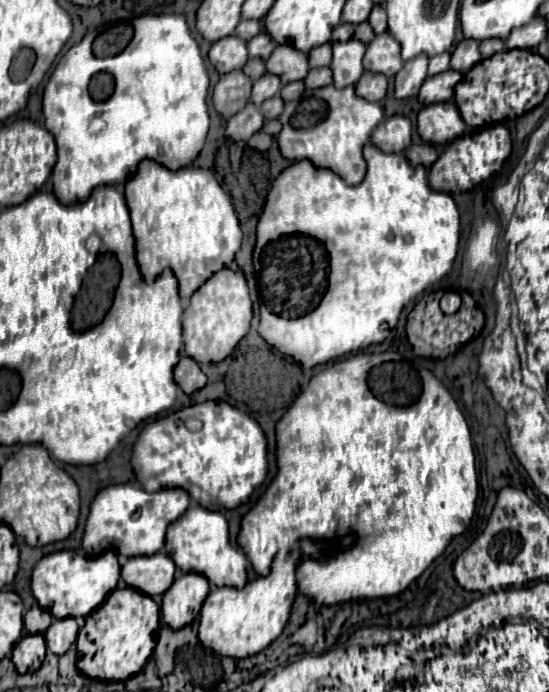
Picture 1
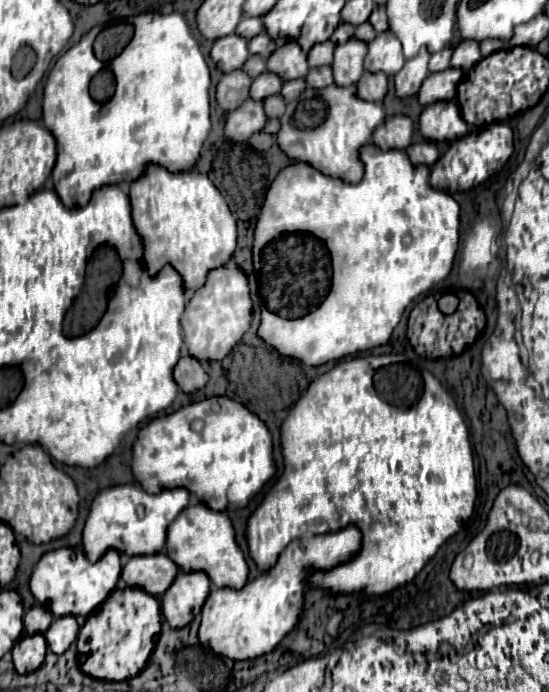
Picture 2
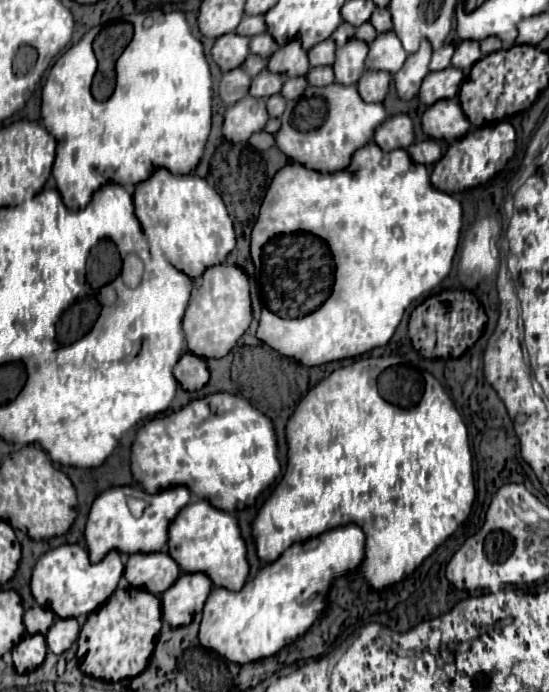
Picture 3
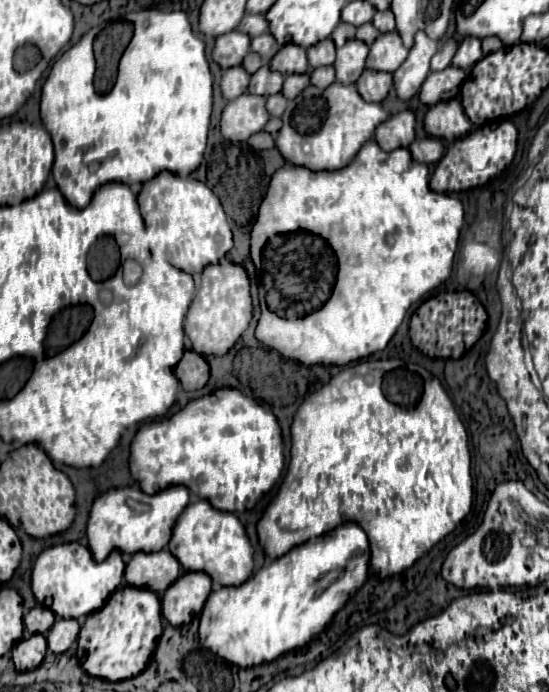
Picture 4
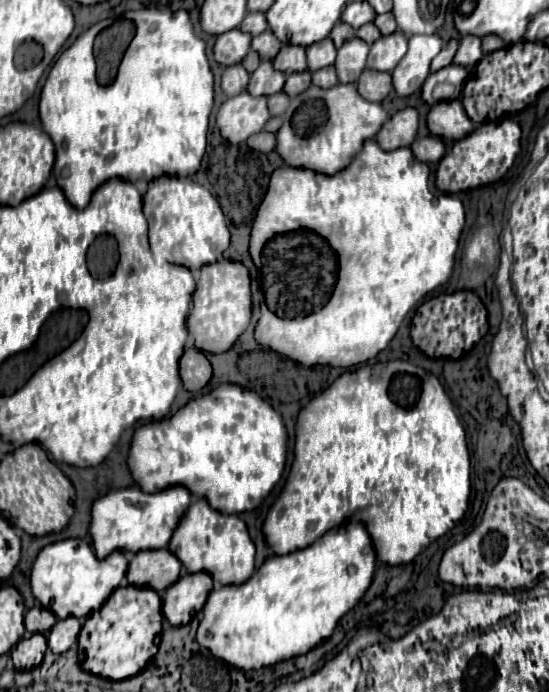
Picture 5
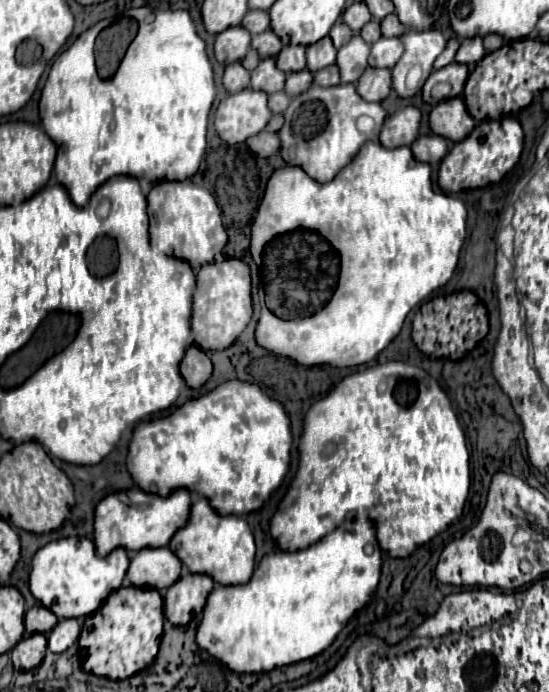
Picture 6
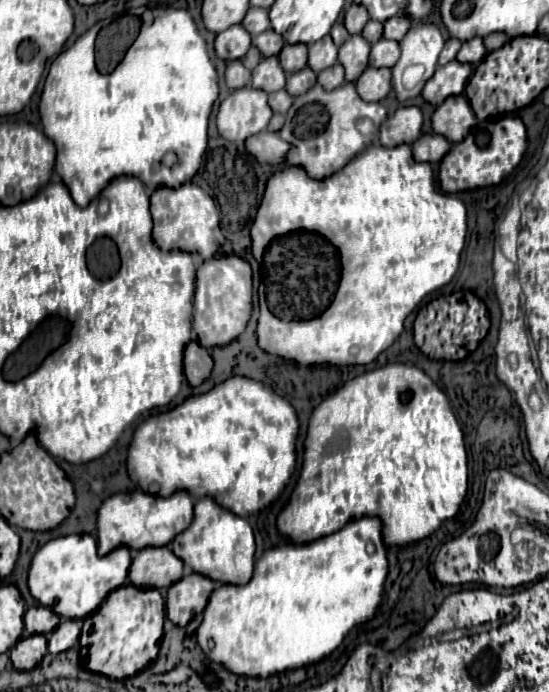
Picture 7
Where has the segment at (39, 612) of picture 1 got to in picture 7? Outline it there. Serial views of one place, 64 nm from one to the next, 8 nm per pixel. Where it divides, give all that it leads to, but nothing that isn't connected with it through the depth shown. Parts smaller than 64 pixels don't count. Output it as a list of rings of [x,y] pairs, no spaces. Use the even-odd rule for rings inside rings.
[[[32,606],[24,614],[24,626],[28,634],[50,634],[60,624],[60,616],[46,606]]]

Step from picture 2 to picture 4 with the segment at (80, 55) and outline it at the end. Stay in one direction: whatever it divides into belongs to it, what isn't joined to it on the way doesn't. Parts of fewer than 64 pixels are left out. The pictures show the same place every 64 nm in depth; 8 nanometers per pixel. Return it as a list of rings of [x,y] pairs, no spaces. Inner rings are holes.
[[[142,10],[130,12],[126,20],[134,24],[134,36],[122,54],[116,84],[108,94],[96,94],[92,84],[96,70],[93,42],[100,26],[86,32],[78,44],[56,60],[42,86],[40,116],[56,150],[52,174],[58,190],[72,208],[86,208],[94,190],[108,182],[130,186],[146,182],[162,170],[190,176],[204,156],[212,114],[212,74],[204,54],[204,42],[192,34],[186,12]]]

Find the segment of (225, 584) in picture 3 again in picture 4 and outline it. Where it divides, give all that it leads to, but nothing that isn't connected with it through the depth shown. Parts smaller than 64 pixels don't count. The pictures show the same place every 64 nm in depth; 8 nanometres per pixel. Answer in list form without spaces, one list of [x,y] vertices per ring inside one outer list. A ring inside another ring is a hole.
[[[198,500],[188,504],[178,518],[172,538],[168,544],[172,556],[182,564],[186,572],[206,572],[214,582],[222,586],[240,586],[248,580],[252,572],[252,546],[246,538],[240,520],[230,514],[216,510],[208,500]]]

